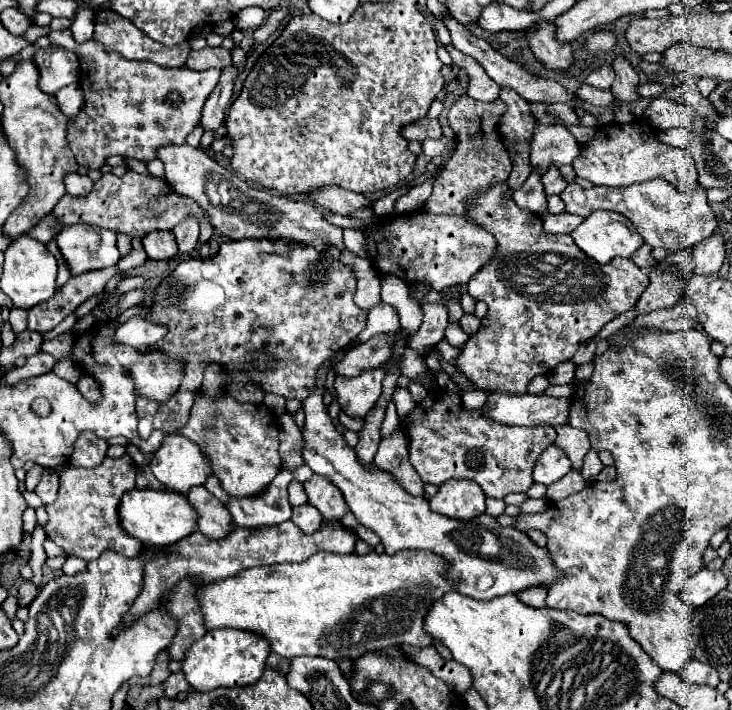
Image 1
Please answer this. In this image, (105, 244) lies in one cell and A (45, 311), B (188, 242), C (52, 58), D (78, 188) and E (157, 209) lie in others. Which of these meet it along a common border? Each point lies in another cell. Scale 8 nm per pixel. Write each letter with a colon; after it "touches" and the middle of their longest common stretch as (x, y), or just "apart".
A: touches (93, 270)
B: apart
C: apart
D: apart
E: touches (89, 225)

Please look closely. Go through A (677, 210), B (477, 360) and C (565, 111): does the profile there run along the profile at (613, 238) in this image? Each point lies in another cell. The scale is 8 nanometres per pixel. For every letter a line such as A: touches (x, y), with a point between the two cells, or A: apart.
A: touches (623, 215)
B: touches (592, 257)
C: apart

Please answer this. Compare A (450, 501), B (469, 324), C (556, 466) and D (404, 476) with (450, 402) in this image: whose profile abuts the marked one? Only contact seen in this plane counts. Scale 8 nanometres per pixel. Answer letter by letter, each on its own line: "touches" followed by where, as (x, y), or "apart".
A: touches (467, 479)
B: apart
C: touches (538, 458)
D: touches (409, 458)

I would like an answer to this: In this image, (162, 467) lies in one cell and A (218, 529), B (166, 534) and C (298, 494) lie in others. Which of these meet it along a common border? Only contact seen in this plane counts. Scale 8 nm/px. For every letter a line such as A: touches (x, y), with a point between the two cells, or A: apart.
A: touches (194, 486)
B: touches (175, 492)
C: apart

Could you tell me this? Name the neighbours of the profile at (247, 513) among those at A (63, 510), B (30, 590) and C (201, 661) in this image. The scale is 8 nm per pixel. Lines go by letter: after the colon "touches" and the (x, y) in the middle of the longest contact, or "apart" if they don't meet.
A: apart
B: apart
C: apart

